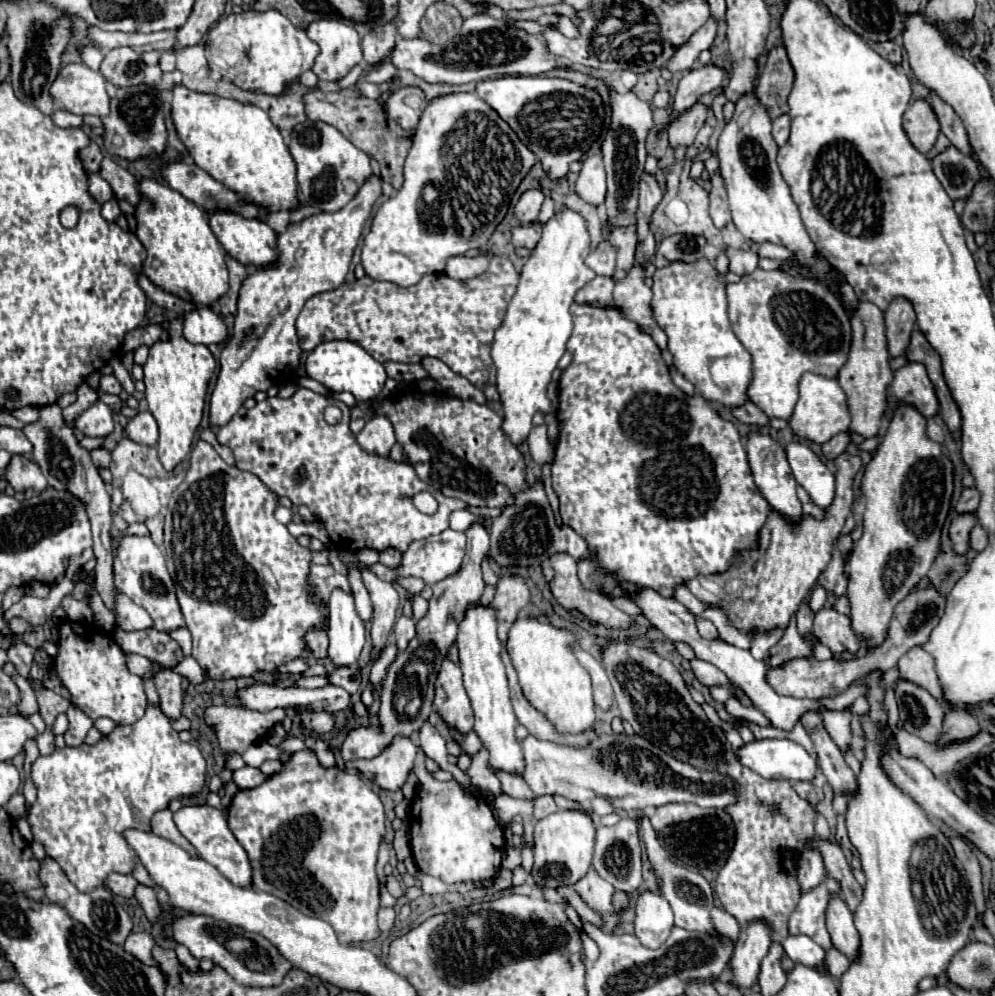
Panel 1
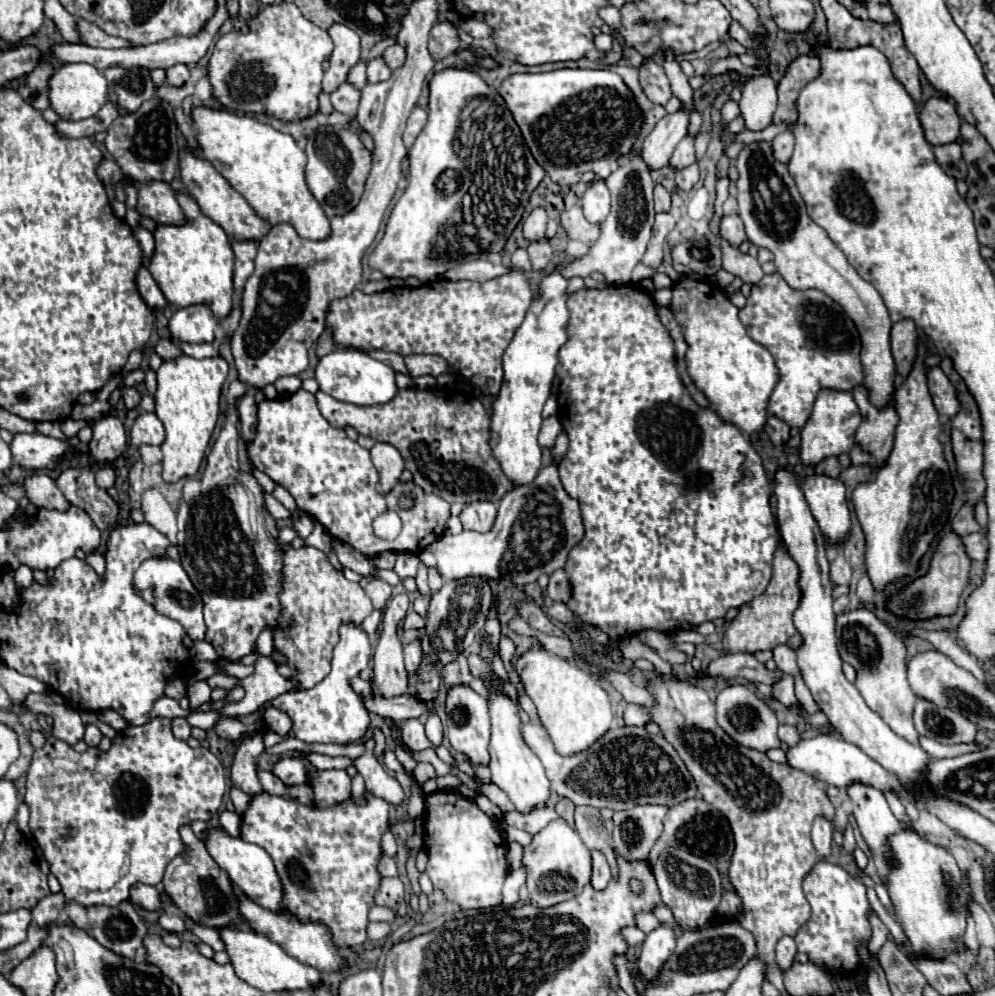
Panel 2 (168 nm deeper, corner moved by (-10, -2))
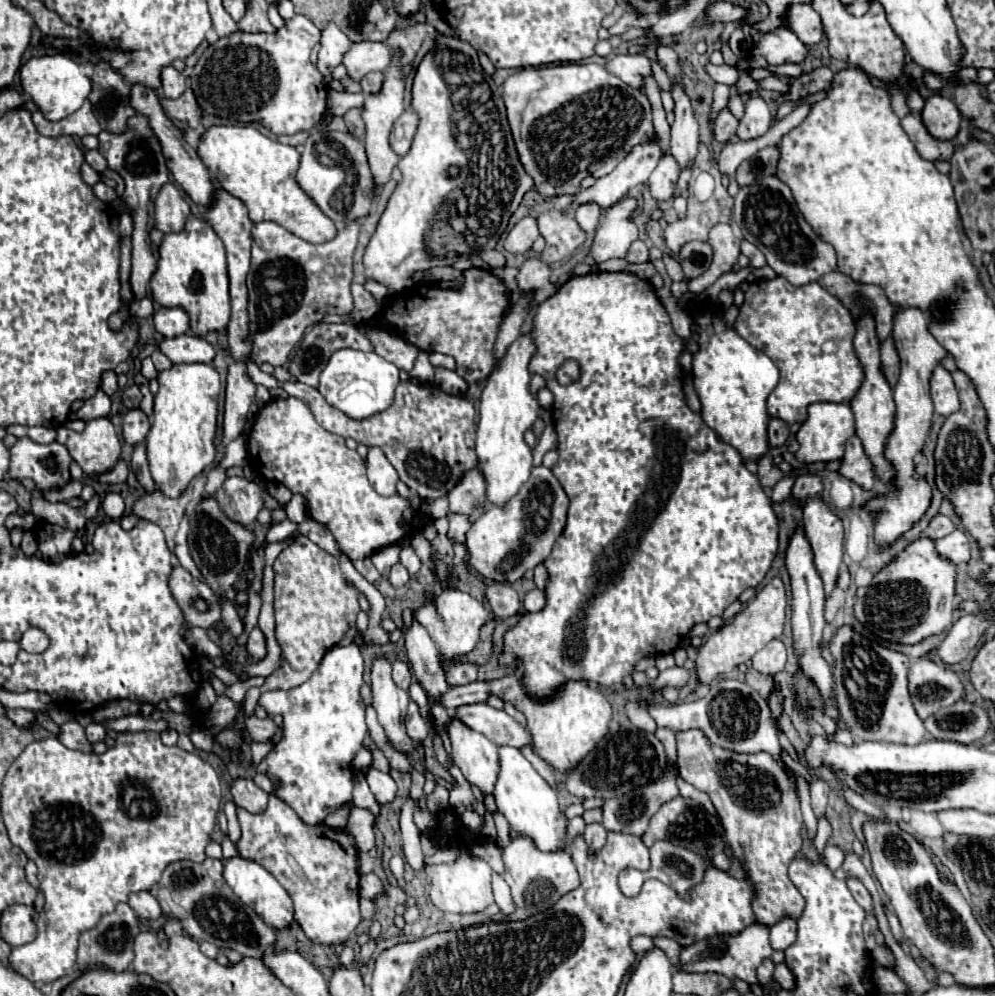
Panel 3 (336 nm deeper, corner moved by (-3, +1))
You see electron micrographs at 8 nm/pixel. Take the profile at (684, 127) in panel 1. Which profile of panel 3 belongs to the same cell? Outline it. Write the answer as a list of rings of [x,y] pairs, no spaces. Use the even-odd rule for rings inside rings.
[[[665,155],[647,181],[651,197],[657,201],[669,201],[673,197],[677,177],[679,177],[677,161],[671,155]]]

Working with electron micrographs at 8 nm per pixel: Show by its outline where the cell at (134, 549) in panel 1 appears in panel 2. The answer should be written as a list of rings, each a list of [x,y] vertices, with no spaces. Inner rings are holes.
[[[152,556],[140,564],[140,568],[134,572],[134,588],[146,600],[148,604],[154,606],[156,612],[162,612],[162,616],[170,616],[182,624],[186,634],[192,640],[204,640],[204,618],[202,618],[202,600],[196,588],[192,586],[188,574],[184,568],[168,558],[168,556]]]

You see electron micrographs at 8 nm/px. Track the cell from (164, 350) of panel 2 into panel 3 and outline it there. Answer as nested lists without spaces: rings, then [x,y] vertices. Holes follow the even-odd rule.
[[[189,333],[173,339],[163,339],[159,349],[173,363],[211,363],[215,357],[215,345],[205,339],[193,337]]]

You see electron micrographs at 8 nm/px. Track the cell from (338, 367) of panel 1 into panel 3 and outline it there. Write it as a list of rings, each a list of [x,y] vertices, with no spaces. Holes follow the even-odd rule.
[[[339,349],[337,353],[333,353],[325,371],[321,373],[319,393],[327,399],[331,407],[339,409],[347,417],[367,419],[391,405],[397,385],[399,385],[399,369],[393,363],[379,357],[377,353]]]

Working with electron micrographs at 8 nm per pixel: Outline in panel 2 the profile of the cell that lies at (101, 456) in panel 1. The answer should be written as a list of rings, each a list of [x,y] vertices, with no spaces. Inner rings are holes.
[[[102,464],[96,468],[96,484],[100,488],[114,486],[114,480],[116,480],[116,474],[114,474],[114,468],[110,464]]]

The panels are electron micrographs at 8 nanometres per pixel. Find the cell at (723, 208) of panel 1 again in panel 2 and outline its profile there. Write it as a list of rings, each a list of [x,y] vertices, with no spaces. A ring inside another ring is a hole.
[[[730,214],[730,216],[724,216],[724,218],[722,218],[720,234],[722,234],[722,238],[726,238],[726,240],[728,240],[730,244],[734,244],[734,246],[740,246],[740,244],[746,240],[744,224],[742,224],[742,220],[738,218],[738,214]]]

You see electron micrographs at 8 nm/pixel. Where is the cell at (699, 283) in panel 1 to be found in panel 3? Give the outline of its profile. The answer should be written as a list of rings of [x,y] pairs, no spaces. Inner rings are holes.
[[[693,311],[693,331],[699,333],[699,353],[693,357],[693,383],[701,399],[701,415],[705,423],[739,451],[745,463],[757,461],[767,453],[767,397],[779,383],[779,369],[759,349],[749,345],[729,329],[719,311]]]

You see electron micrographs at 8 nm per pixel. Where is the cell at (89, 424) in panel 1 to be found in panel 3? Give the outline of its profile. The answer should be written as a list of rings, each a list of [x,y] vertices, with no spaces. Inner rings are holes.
[[[107,417],[87,421],[83,433],[59,427],[57,441],[67,447],[73,461],[83,469],[85,475],[111,471],[121,453],[121,443],[115,435],[115,427]]]

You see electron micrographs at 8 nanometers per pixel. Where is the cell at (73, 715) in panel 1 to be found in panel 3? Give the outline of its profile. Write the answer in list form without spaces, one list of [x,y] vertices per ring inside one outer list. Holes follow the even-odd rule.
[[[91,723],[91,725],[87,725],[85,731],[87,731],[87,739],[91,743],[97,743],[97,741],[105,739],[105,727],[101,723]]]

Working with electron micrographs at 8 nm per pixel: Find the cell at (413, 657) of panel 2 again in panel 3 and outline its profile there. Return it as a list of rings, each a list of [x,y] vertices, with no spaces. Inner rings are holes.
[[[395,661],[393,663],[393,681],[407,691],[409,683],[411,683],[411,671],[409,671],[409,665],[405,661]]]

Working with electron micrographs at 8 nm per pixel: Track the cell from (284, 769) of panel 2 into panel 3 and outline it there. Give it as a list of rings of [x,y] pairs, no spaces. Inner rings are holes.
[[[351,643],[347,647],[333,647],[331,651],[327,651],[317,671],[303,685],[287,691],[281,689],[265,691],[259,697],[259,705],[265,707],[267,713],[283,717],[283,739],[259,763],[257,771],[269,775],[273,781],[279,783],[273,795],[283,799],[289,807],[293,807],[293,811],[307,825],[319,825],[325,821],[329,813],[335,813],[345,805],[351,805],[351,793],[353,793],[351,763],[357,751],[363,747],[363,739],[367,735],[365,703],[359,695],[361,685],[363,685],[363,657],[359,645]]]

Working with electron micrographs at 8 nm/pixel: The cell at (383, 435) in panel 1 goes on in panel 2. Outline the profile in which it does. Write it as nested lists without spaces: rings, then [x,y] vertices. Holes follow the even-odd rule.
[[[376,442],[372,446],[370,454],[372,454],[372,462],[380,474],[378,490],[388,492],[400,480],[400,474],[404,470],[404,460],[402,460],[400,452],[392,444],[386,444],[386,442]]]

